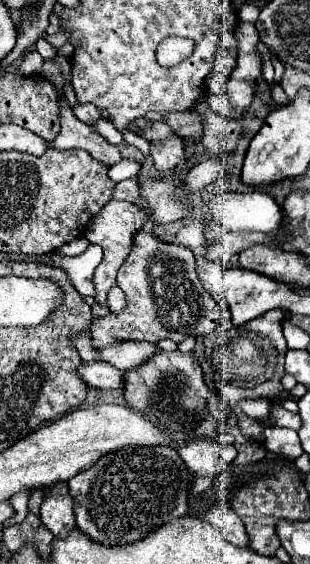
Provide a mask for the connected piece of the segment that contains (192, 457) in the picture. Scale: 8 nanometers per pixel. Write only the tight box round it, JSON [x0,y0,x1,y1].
[178,440,236,476]

